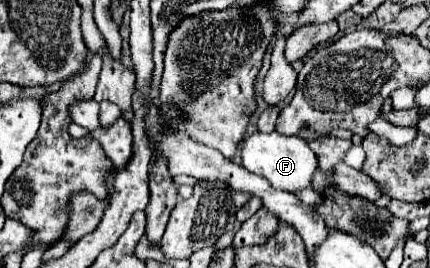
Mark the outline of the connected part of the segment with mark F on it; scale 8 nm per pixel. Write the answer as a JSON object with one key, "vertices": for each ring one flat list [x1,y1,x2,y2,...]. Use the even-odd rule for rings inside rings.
{"vertices":[[254,132,242,140,242,166,248,172,266,178,270,186,276,190,298,192,312,184,312,176,318,168,318,162,316,162,316,154,308,148,306,140,300,136,284,136,278,132,270,132,270,134]]}

